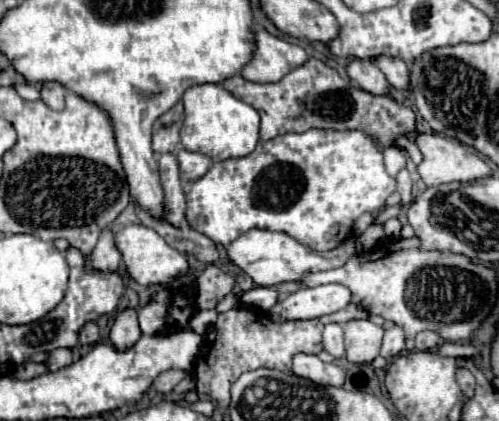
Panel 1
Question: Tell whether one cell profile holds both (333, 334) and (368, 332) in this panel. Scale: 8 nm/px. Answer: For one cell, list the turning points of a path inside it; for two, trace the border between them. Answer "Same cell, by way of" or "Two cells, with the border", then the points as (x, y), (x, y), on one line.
Two cells, with the border (342, 324), (344, 332), (344, 343), (346, 348), (346, 357), (344, 359)

